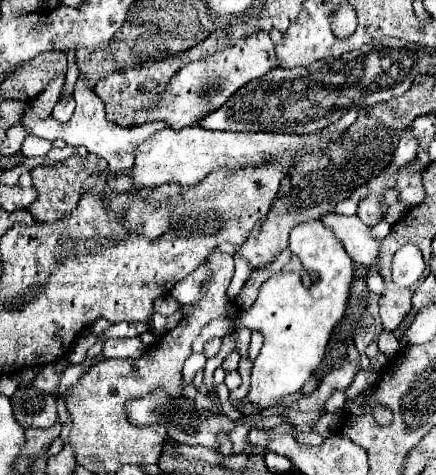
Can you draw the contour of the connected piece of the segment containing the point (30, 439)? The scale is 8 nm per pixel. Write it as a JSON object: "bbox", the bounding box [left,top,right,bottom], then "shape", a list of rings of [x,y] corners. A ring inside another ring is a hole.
{"bbox":[23,424,62,456],"shape":[[[53,424],[53,428],[27,428],[27,448],[23,450],[23,456],[39,456],[43,450],[51,446],[51,442],[59,436],[62,424]]]}

